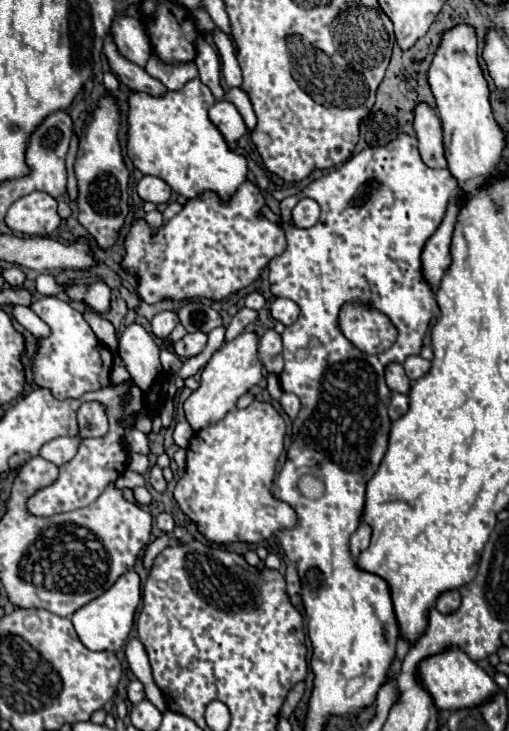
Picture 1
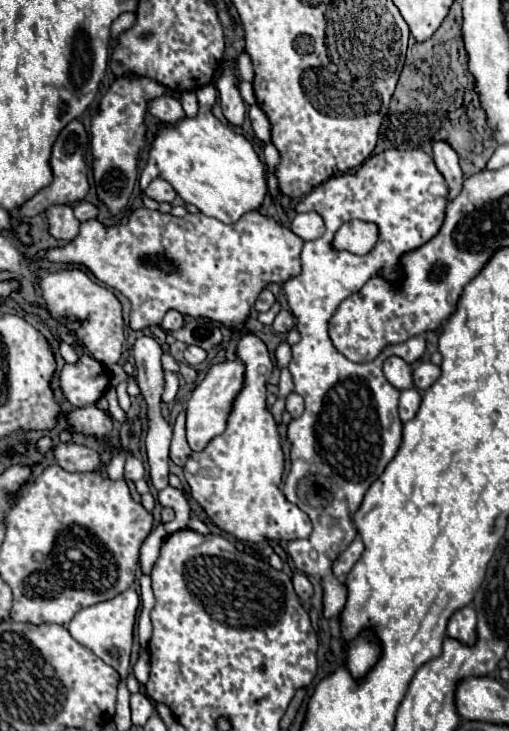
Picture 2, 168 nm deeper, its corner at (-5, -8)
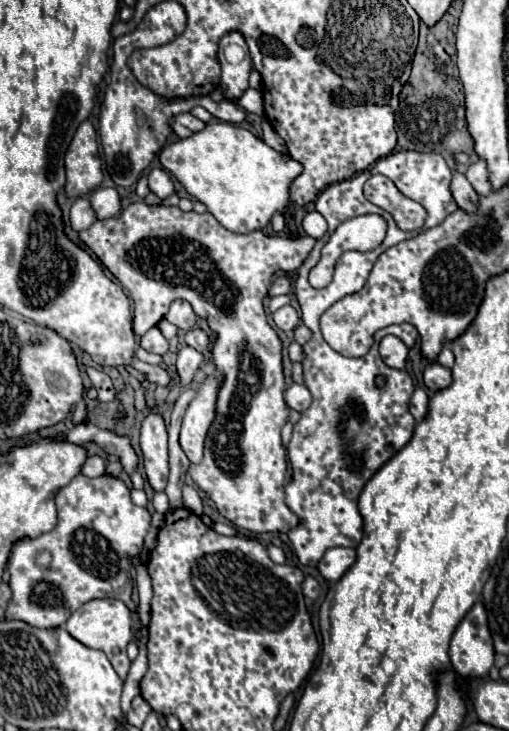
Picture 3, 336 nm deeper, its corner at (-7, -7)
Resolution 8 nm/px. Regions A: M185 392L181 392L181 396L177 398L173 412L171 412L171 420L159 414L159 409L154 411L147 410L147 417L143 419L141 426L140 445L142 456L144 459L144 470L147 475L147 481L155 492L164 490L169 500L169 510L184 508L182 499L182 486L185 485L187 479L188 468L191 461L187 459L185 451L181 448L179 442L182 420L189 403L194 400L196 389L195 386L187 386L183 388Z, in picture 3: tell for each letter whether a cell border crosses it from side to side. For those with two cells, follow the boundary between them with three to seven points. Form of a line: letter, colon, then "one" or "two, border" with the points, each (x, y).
A: two, border (167, 420), (167, 465), (169, 473), (164, 490)

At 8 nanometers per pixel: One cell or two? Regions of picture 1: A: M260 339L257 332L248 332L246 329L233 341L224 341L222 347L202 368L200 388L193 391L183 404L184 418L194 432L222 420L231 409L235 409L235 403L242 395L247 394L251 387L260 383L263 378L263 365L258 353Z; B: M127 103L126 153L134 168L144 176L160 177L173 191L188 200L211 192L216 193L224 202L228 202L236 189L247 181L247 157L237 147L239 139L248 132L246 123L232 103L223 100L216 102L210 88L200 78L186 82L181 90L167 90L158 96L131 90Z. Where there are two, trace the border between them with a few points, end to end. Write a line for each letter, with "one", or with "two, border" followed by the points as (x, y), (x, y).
A: one
B: two, border (217, 102), (207, 111), (208, 118), (223, 136), (227, 145), (231, 149), (237, 150)

